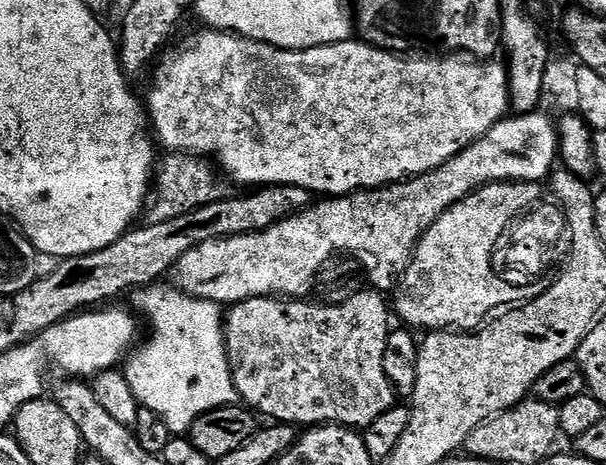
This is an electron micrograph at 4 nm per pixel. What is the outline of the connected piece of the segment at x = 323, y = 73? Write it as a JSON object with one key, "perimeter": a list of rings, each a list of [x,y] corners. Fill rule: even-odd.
{"perimeter":[[[204,28],[201,31],[201,34],[194,35],[181,50],[174,51],[164,63],[161,61],[155,67],[156,79],[152,82],[148,102],[146,98],[146,113],[154,131],[155,141],[161,147],[164,145],[168,152],[177,154],[190,153],[201,156],[216,154],[215,161],[218,166],[220,161],[219,169],[221,171],[224,169],[234,181],[248,186],[244,188],[297,186],[312,191],[316,196],[343,196],[354,194],[357,190],[379,190],[382,186],[391,186],[394,182],[402,182],[416,178],[419,174],[437,170],[442,164],[458,156],[458,152],[470,148],[470,144],[486,136],[486,132],[490,132],[494,124],[501,122],[510,110],[508,68],[503,61],[481,60],[466,55],[409,56],[407,53],[393,52],[391,49],[380,50],[384,48],[364,40],[335,42],[329,46],[315,46],[309,50],[283,50],[265,42],[255,42],[253,38],[241,38],[235,32],[221,32],[211,28]]]}

